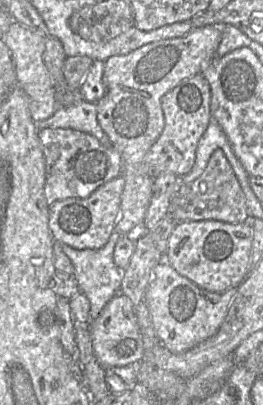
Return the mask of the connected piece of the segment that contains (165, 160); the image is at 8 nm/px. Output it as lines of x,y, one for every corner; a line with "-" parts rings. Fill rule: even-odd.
202,74
190,77
161,99
165,126
162,134
145,155
149,174
155,179
163,172
177,177
189,174
195,164
198,144
211,121
211,89

